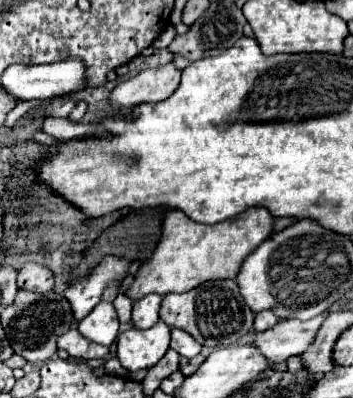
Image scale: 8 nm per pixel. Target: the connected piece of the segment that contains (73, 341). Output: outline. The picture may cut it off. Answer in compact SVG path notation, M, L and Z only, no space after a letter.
M72 327L70 331L66 331L58 337L58 349L68 351L68 355L74 359L86 359L86 361L104 359L108 355L108 349L104 345L88 341L86 337L82 337L82 333L76 327Z

